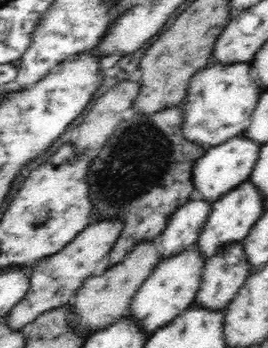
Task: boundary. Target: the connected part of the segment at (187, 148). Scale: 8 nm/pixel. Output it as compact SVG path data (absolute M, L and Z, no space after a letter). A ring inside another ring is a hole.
M181 105L153 114L131 113L121 121L101 149L94 153L87 172L90 199L93 203L93 221L118 218L123 223L122 231L101 266L101 269L115 266L137 244L153 239L167 226L171 215L194 197L192 169L195 162L205 155L206 148L187 140L182 133L184 116Z

